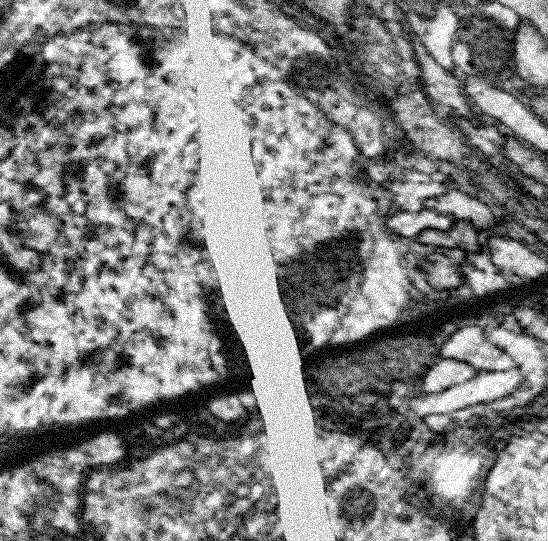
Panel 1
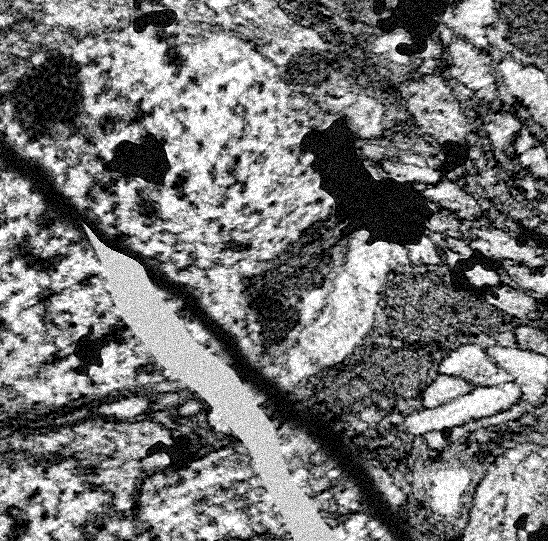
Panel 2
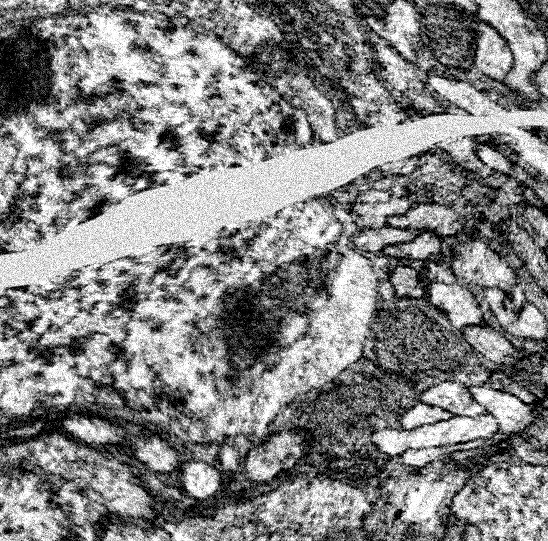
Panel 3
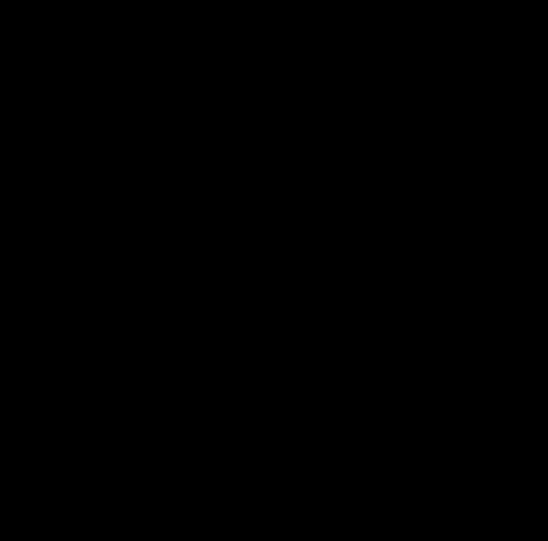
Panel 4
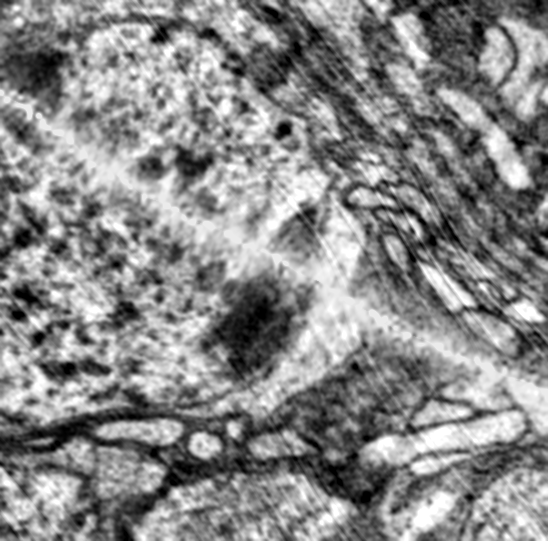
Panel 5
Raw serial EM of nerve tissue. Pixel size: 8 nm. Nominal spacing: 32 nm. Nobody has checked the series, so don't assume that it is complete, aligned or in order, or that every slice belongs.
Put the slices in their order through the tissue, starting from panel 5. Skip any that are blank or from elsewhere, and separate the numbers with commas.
5, 3, 2, 1

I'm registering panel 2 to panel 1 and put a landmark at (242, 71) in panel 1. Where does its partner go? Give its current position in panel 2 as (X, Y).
(241, 69)

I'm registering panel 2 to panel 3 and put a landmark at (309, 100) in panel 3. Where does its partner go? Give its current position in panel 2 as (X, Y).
(353, 104)

